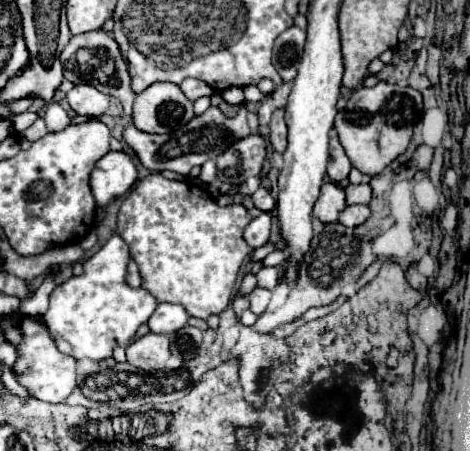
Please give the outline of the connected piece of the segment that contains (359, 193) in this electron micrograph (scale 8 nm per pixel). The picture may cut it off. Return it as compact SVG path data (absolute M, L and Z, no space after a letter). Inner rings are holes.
M349 185L345 189L345 193L347 193L347 205L355 205L355 203L369 205L369 201L371 201L371 187L369 185Z

